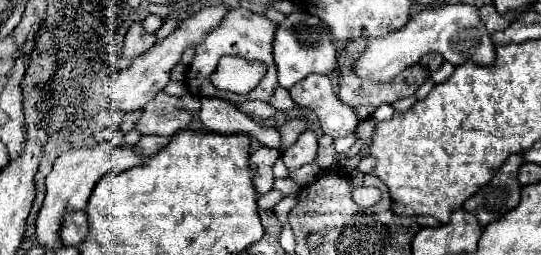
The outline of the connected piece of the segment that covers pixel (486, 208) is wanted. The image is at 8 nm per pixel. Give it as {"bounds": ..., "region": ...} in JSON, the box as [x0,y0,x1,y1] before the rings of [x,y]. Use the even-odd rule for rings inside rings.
{"bounds":[465,154,523,226],"region":[[[515,154],[509,156],[507,162],[499,168],[499,172],[487,182],[475,196],[471,196],[465,202],[465,210],[473,212],[481,226],[491,224],[495,218],[505,216],[509,210],[513,210],[519,204],[521,198],[521,184],[517,180],[519,164],[523,164],[523,156]],[[507,174],[509,174],[509,184],[507,184]]]}

